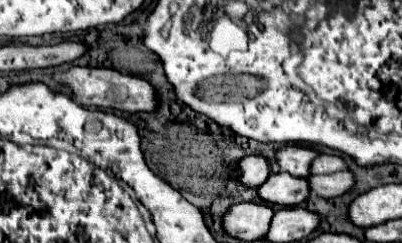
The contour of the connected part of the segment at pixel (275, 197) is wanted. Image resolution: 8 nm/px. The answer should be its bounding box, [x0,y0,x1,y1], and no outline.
[258,173,310,207]

